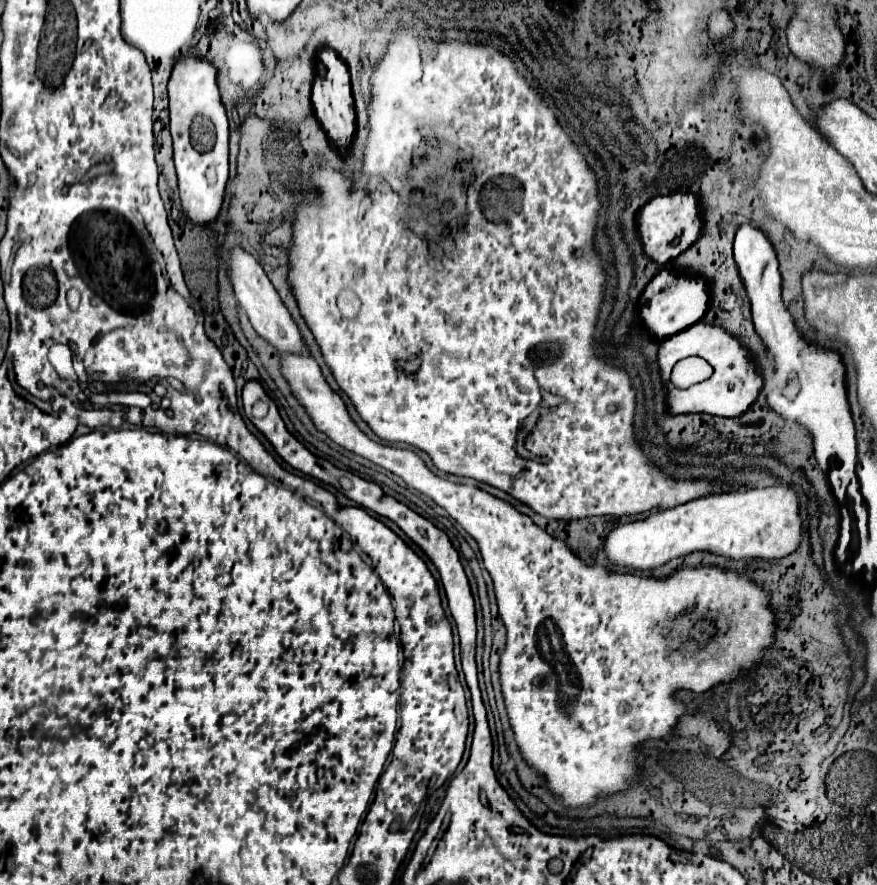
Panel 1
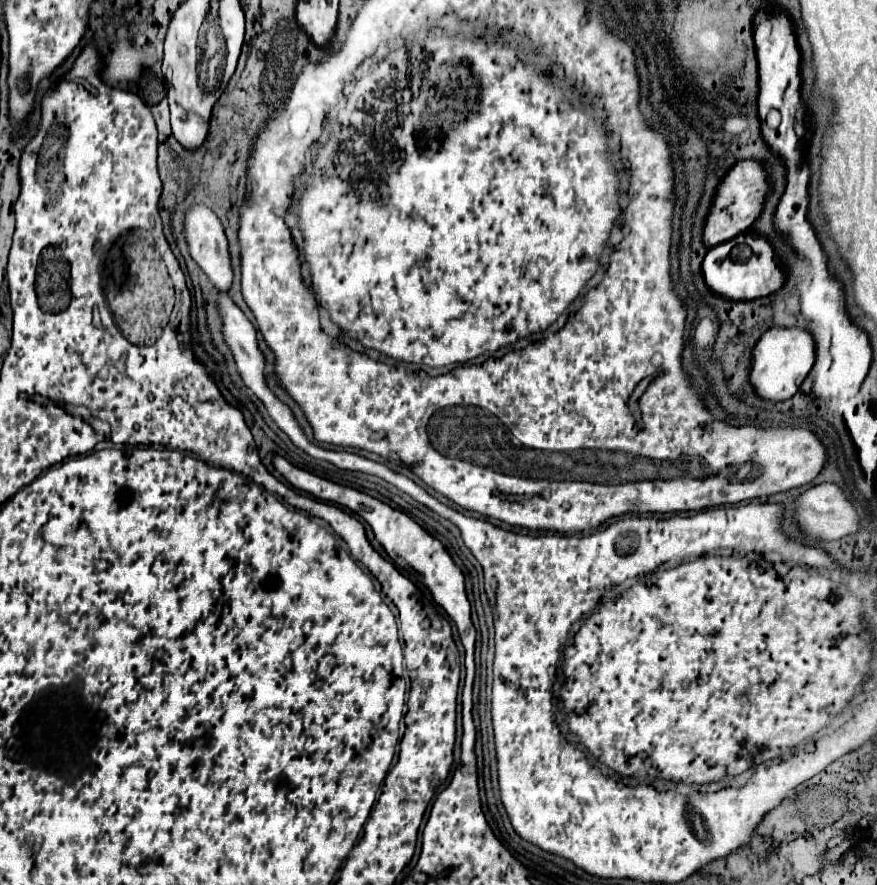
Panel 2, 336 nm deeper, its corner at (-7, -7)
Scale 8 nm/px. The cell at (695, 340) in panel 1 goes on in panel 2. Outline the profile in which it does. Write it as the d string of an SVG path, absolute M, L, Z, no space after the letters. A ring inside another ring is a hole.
M771 327L761 335L761 339L755 343L751 351L751 363L749 363L751 387L765 401L777 403L791 399L797 393L803 379L807 377L809 369L813 367L813 361L815 361L815 347L807 331L797 327L789 329Z

